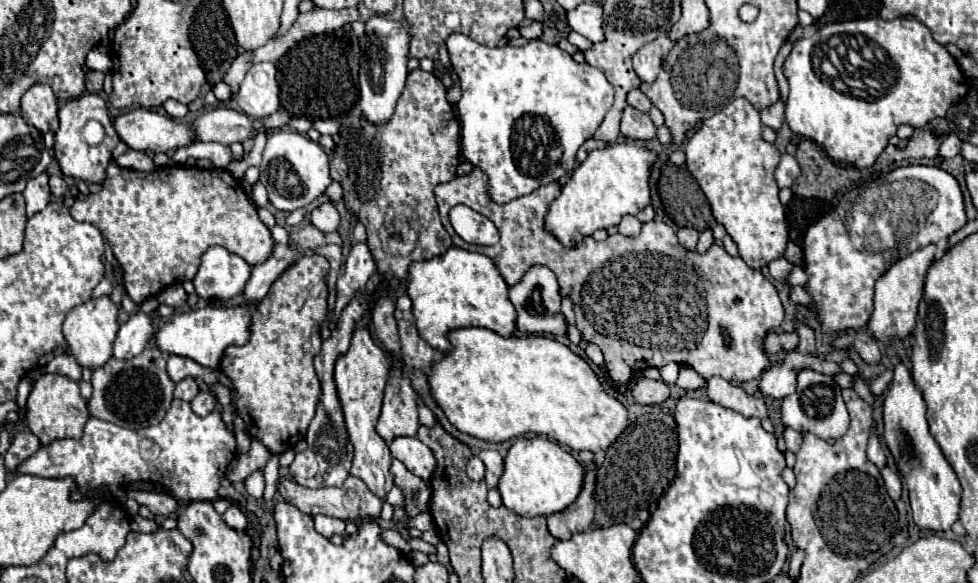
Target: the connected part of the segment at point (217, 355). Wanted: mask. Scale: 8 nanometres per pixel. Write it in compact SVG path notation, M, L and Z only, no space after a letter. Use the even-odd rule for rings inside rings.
M245 305L225 307L225 309L203 307L203 309L197 309L191 313L175 313L163 327L159 327L155 331L153 343L163 353L189 357L203 367L217 369L225 347L247 343L249 319L251 319L251 307L245 307Z

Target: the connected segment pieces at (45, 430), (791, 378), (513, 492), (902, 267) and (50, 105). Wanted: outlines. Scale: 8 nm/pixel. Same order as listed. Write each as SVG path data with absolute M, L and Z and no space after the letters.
M45 373L41 379L33 383L33 389L27 399L27 427L41 441L41 445L49 445L55 439L73 437L79 439L83 433L83 425L89 419L87 403L79 395L79 385L63 375Z
M807 325L797 329L799 345L797 349L789 351L779 359L779 363L771 365L765 375L761 377L761 393L769 395L773 399L783 399L791 393L795 393L797 387L797 373L803 369L811 369L817 373L833 375L839 371L837 363L825 363L815 353L815 333Z
M547 437L517 439L505 457L503 475L499 479L499 493L503 505L521 517L551 515L569 507L581 491L583 467L575 461L571 453L561 449L559 443Z
M927 245L927 247L911 253L909 257L903 257L901 261L897 261L883 277L877 279L875 307L873 307L871 319L867 323L867 333L873 339L877 339L885 345L891 345L891 341L895 341L895 339L903 341L907 335L913 333L915 321L917 321L917 305L923 295L925 273L935 257L937 257L937 245Z
M33 85L21 99L21 113L41 133L57 131L59 103L49 85Z

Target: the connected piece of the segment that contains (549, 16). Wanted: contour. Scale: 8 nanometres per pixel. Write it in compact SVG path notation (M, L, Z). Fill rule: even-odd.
M555 1L543 3L543 7L545 7L545 17L543 17L543 35L541 35L541 39L549 45L557 45L571 31L571 27L567 25L567 19L565 19L565 9Z

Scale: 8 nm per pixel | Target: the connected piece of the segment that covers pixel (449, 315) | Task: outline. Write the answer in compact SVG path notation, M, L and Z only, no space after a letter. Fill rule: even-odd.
M451 247L447 253L427 261L413 261L407 279L407 295L413 301L419 337L439 351L447 347L447 331L459 327L485 327L501 337L511 337L517 313L507 291L507 283L489 257L459 247Z

